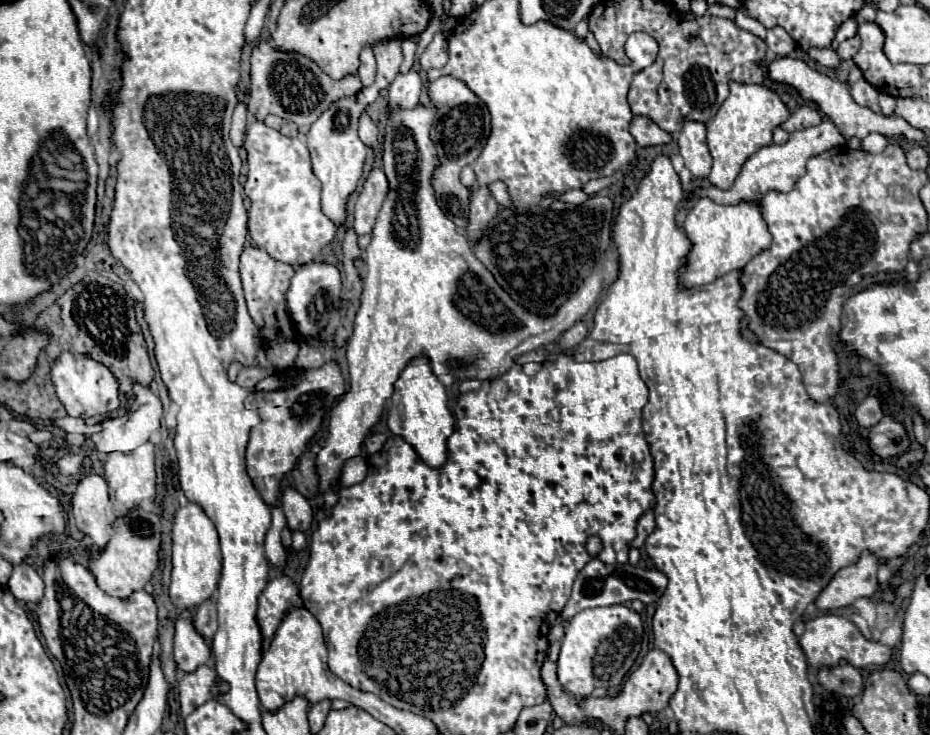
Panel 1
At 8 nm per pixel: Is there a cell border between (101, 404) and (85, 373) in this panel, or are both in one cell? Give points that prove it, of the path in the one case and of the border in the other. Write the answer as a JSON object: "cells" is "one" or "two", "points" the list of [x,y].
{"cells":"one","points":[[100,404]]}

